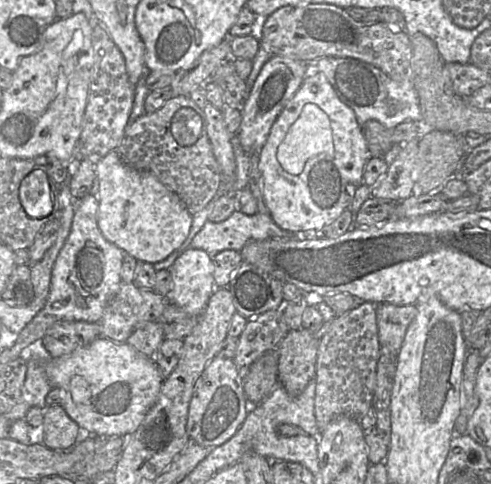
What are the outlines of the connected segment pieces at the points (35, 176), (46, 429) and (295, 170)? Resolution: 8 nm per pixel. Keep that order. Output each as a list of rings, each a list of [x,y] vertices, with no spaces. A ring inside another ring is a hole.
[[[40,168],[33,169],[21,181],[19,197],[30,217],[41,218],[51,214],[53,202],[47,173]]]
[[[61,405],[43,409],[43,444],[51,450],[69,450],[77,443],[78,424]]]
[[[307,103],[279,145],[277,160],[284,171],[298,175],[308,159],[321,153],[333,153],[333,150],[327,114],[318,105]]]

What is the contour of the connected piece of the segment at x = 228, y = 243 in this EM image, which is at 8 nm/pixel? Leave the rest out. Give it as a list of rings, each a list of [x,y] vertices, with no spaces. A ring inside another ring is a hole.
[[[236,210],[222,222],[207,220],[192,239],[190,247],[202,249],[214,257],[224,250],[241,251],[251,241],[294,235],[294,232],[279,227],[270,214],[247,215]]]

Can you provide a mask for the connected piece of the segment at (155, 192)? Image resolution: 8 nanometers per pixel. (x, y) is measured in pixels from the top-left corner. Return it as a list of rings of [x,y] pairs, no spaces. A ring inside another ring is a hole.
[[[116,149],[97,162],[96,174],[100,186],[97,222],[108,241],[138,261],[151,264],[179,249],[189,235],[193,216],[173,190],[154,174],[124,162]]]

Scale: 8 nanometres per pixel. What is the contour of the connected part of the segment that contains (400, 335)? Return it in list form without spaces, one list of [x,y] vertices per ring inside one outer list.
[[[379,304],[377,306],[377,321],[381,346],[386,346],[397,355],[403,344],[406,331],[417,312],[416,305]]]

